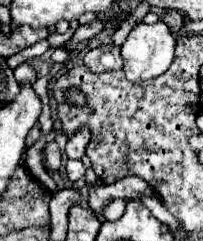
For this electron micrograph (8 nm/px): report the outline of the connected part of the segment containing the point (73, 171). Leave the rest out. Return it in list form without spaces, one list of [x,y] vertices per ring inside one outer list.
[[[69,159],[69,161],[67,161],[67,177],[69,177],[71,181],[79,181],[79,179],[83,179],[83,175],[85,175],[83,163]]]

